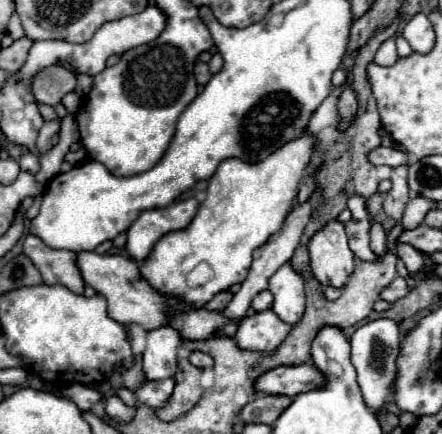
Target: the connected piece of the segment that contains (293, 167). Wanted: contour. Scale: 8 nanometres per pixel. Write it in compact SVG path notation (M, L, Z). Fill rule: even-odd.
M303 130L301 136L285 142L263 162L251 164L239 158L221 162L209 180L207 196L193 222L185 230L165 234L155 244L151 256L141 264L141 274L149 278L155 290L161 290L161 294L177 294L177 298L185 298L189 306L205 306L217 292L241 284L247 278L253 250L265 244L267 238L283 226L295 206L299 184L307 174L315 144L317 138L309 130ZM199 262L211 262L215 278L201 288L189 288L185 276Z

